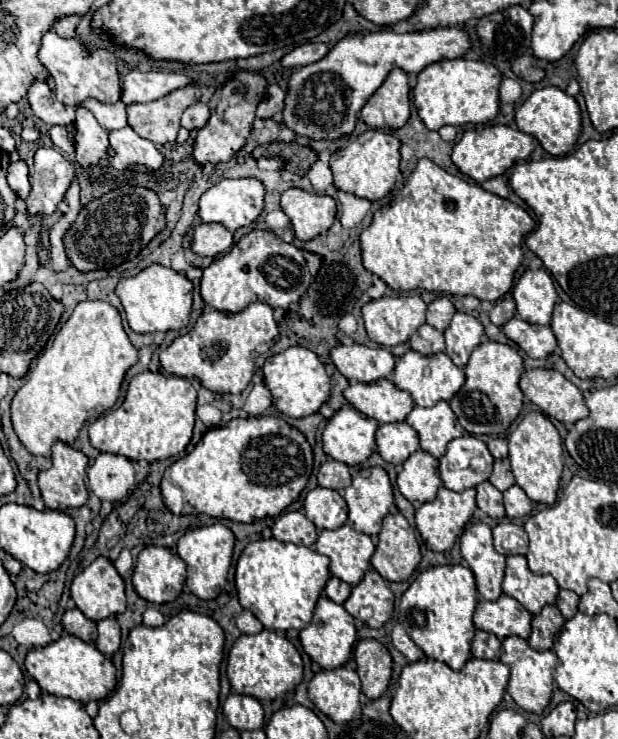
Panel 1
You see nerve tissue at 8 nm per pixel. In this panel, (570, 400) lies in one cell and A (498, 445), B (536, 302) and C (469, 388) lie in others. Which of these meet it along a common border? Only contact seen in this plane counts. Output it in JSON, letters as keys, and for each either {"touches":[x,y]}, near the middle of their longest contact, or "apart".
{"A":"apart","B":"apart","C":{"touches":[520,386]}}

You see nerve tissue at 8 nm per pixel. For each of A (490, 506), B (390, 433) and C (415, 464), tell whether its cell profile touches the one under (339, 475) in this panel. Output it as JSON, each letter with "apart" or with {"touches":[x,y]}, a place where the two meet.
{"A":"apart","B":"apart","C":"apart"}

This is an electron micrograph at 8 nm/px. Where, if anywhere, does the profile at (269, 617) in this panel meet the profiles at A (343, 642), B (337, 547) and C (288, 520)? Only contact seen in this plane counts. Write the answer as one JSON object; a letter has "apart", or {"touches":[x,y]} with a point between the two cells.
{"A":{"touches":[312,614]},"B":{"touches":[326,557]},"C":{"touches":[292,542]}}

